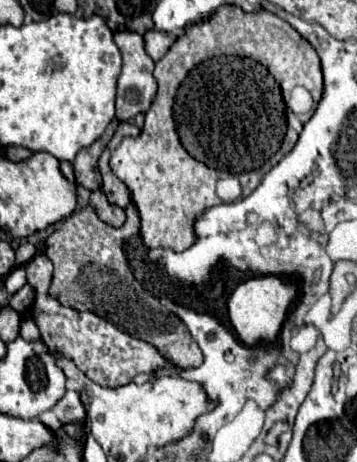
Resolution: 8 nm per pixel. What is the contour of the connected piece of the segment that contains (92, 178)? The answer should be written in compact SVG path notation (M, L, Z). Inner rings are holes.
M112 121L108 125L108 129L104 131L104 135L94 141L88 149L82 149L76 159L72 161L72 167L74 167L74 175L76 175L76 183L84 185L86 189L90 191L96 191L100 185L102 185L102 177L100 177L100 171L98 171L98 159L104 151L104 147L108 145L108 141L112 139L114 131L116 131L116 123L118 121Z

